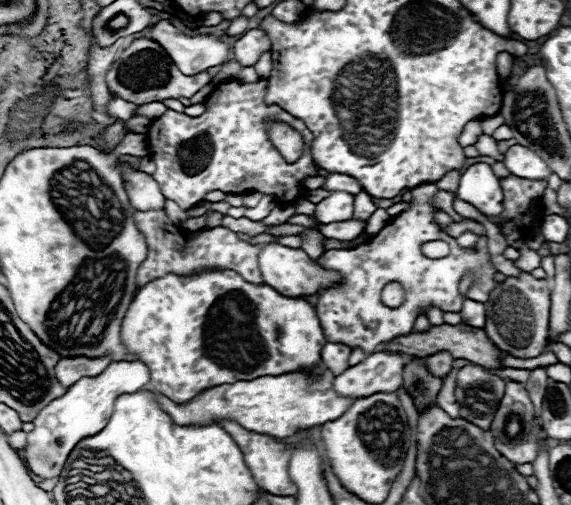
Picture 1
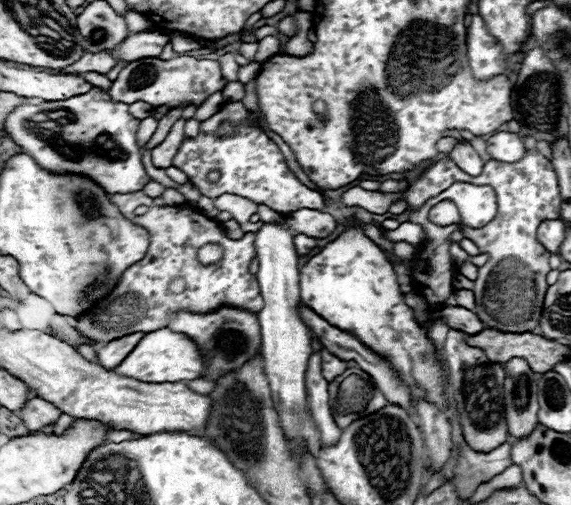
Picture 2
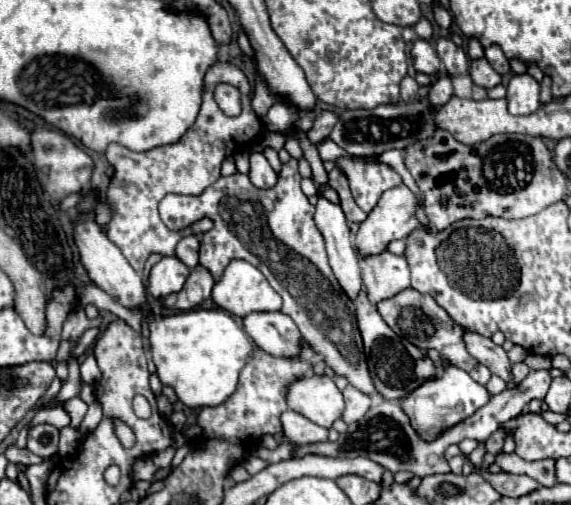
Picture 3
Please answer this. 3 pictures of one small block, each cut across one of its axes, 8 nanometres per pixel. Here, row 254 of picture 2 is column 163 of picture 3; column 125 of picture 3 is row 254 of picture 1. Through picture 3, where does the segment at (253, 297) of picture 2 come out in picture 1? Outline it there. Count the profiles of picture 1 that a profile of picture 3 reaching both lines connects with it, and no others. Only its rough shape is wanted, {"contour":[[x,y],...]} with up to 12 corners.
{"contour":[[134,212],[148,242],[136,284],[228,268],[264,284],[258,246],[216,226],[186,232]]}

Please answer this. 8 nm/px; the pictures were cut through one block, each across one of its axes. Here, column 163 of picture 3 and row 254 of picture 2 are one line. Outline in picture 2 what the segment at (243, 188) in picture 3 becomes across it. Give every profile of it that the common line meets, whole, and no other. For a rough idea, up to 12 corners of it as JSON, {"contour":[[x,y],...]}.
{"contour":[[204,246],[200,262],[210,264],[220,260],[218,246]]}

